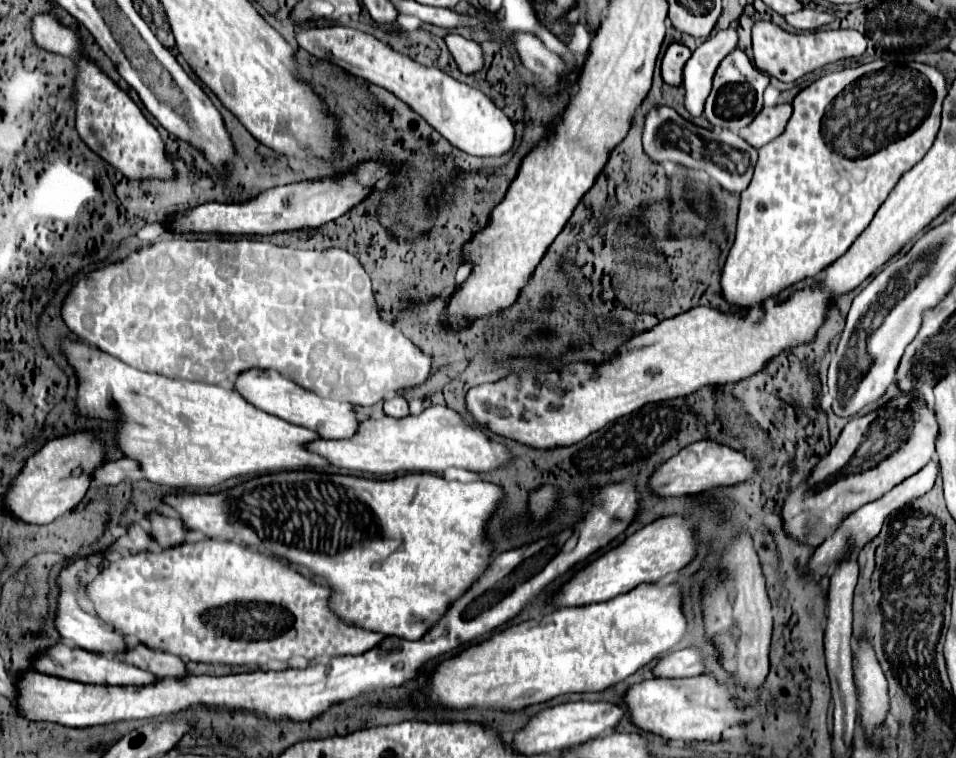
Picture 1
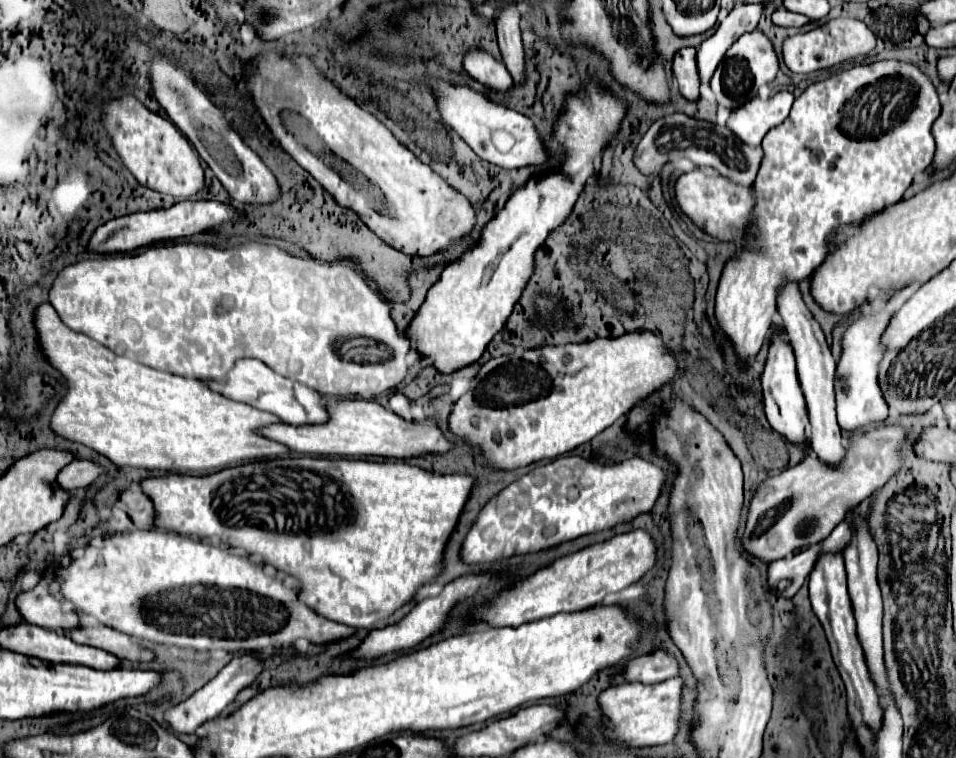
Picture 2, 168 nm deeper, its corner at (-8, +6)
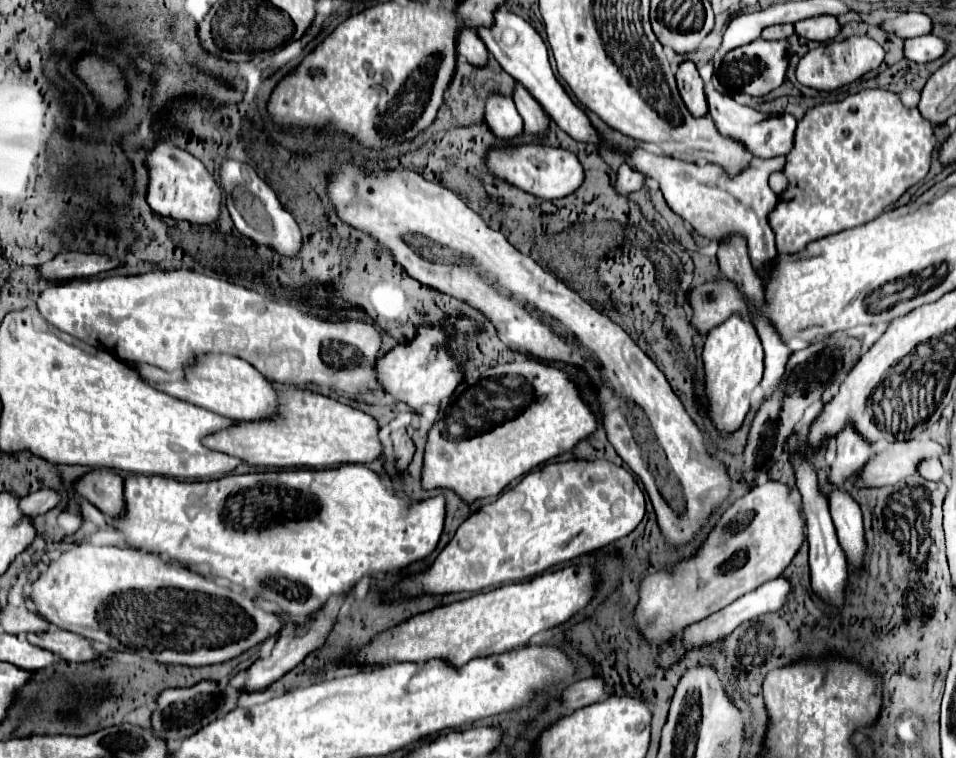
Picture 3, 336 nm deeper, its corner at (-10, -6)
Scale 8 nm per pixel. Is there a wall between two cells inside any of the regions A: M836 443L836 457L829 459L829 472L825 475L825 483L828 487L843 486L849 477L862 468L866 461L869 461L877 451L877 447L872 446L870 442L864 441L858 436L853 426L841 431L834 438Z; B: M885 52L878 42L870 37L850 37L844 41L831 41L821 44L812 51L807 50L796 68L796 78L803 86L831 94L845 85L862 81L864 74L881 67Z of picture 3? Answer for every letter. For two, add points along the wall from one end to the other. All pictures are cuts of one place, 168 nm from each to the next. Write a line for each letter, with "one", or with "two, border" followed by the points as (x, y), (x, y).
A: one
B: one

